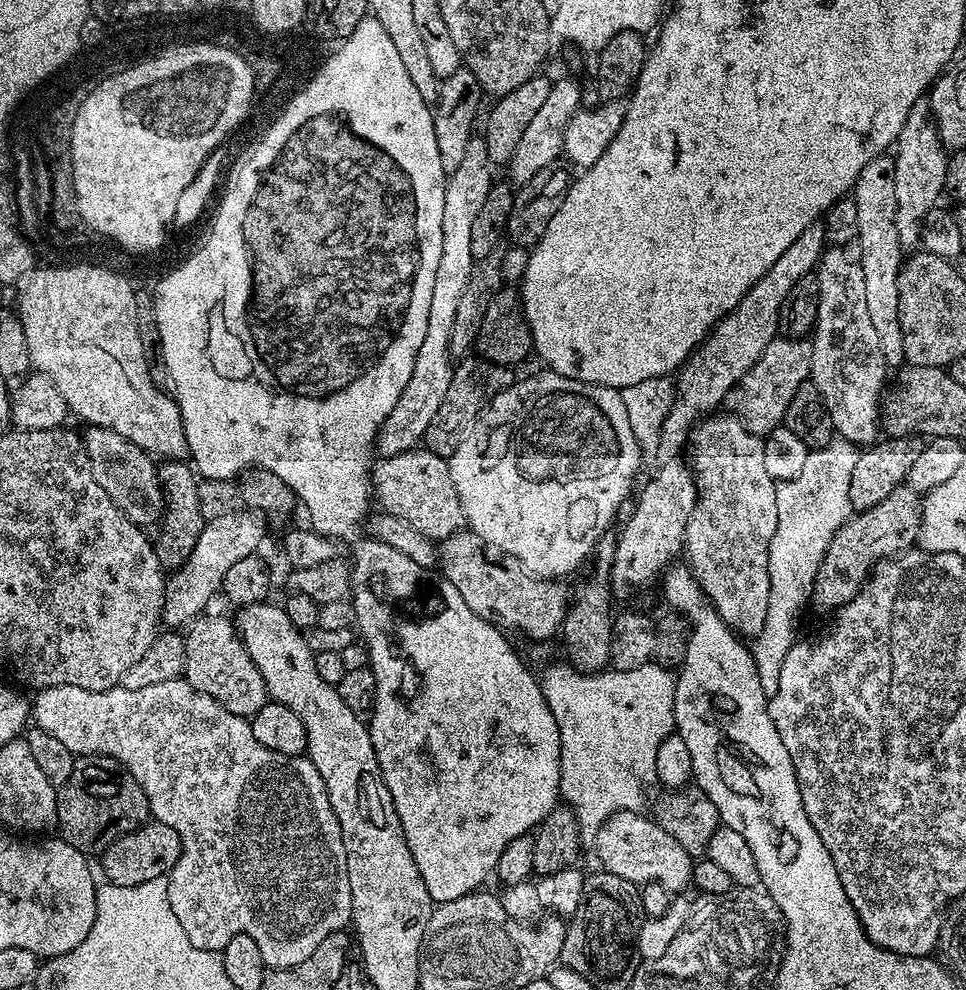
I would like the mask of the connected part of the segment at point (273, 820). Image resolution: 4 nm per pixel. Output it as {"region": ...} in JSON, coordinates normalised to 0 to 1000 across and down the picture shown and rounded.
{"region":[[[189,685],[164,689],[159,693],[150,693],[148,697],[130,697],[121,693],[119,695],[111,695],[105,699],[98,699],[97,697],[85,697],[85,693],[68,693],[65,691],[55,695],[42,695],[36,700],[36,703],[37,708],[34,706],[31,711],[31,723],[35,728],[36,734],[48,737],[48,741],[56,741],[56,745],[60,745],[60,749],[64,749],[64,754],[68,754],[68,758],[72,758],[79,764],[112,764],[116,768],[123,770],[126,775],[131,776],[133,781],[143,790],[143,794],[147,794],[147,798],[153,807],[153,819],[156,827],[176,834],[176,838],[180,838],[180,842],[184,842],[184,846],[188,851],[188,859],[184,871],[176,882],[174,902],[176,903],[176,915],[180,915],[180,924],[184,926],[184,931],[188,931],[188,939],[193,939],[193,947],[197,947],[197,952],[202,958],[227,963],[234,956],[234,952],[238,952],[238,947],[242,947],[242,943],[259,943],[259,947],[263,947],[263,952],[267,952],[267,961],[271,963],[273,973],[278,979],[296,979],[308,976],[311,972],[317,971],[317,968],[325,964],[325,960],[329,959],[329,956],[332,955],[334,948],[339,947],[340,943],[346,943],[347,940],[357,940],[361,936],[364,928],[364,908],[362,907],[362,887],[358,879],[358,855],[354,851],[354,838],[352,837],[350,826],[342,814],[342,806],[340,805],[337,794],[333,790],[329,778],[323,773],[318,763],[297,764],[296,762],[288,762],[288,758],[275,758],[275,754],[271,754],[271,749],[267,749],[267,745],[263,745],[263,737],[254,724],[240,721],[238,717],[234,717],[234,713],[230,713],[222,705],[209,701],[204,695],[197,693],[194,687]]]}

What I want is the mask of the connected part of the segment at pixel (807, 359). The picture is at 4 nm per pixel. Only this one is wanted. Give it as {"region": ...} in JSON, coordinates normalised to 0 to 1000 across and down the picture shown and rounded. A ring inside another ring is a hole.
{"region":[[[801,342],[793,354],[789,354],[789,362],[785,362],[785,366],[781,366],[781,370],[776,370],[776,374],[772,374],[772,378],[768,378],[765,386],[754,395],[753,415],[788,437],[800,436],[811,429],[818,402],[822,402],[826,390],[837,387],[840,378],[841,348],[835,342]]]}

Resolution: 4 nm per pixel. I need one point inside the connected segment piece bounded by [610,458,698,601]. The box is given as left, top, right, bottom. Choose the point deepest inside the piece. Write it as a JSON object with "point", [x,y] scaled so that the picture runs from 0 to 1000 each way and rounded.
{"point":[677,539]}

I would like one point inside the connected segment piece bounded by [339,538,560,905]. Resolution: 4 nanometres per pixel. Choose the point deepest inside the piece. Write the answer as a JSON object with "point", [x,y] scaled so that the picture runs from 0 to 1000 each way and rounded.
{"point":[486,759]}

